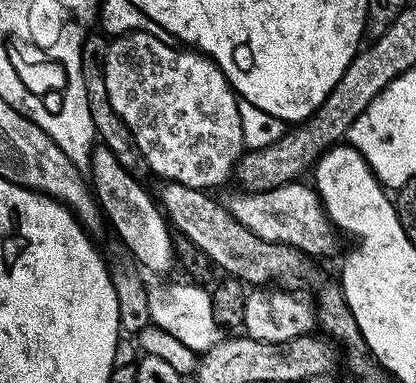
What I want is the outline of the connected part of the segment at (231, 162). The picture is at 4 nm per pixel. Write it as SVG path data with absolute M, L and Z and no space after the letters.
M143 32L125 33L114 36L112 47L107 51L105 60L105 82L107 95L111 95L111 107L127 123L131 135L135 135L135 143L139 143L139 151L143 155L148 172L158 173L165 181L183 183L192 189L213 191L221 181L221 161L229 168L236 170L237 160L246 152L243 139L243 123L239 123L239 100L236 93L226 92L225 97L225 130L220 133L221 117L213 106L213 96L217 89L213 81L222 80L221 69L214 61L189 47L173 47L155 39L155 35Z

